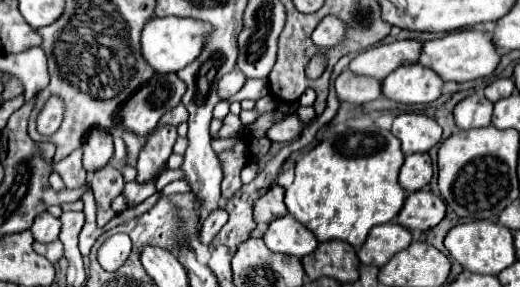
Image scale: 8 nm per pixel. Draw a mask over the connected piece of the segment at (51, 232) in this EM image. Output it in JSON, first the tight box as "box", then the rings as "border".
{"box":[31,211,61,243],"border":[[[47,211],[41,213],[39,217],[35,217],[33,227],[31,227],[35,241],[41,241],[41,243],[51,243],[51,241],[59,239],[59,231],[61,231],[61,221],[57,217],[49,215]]]}

